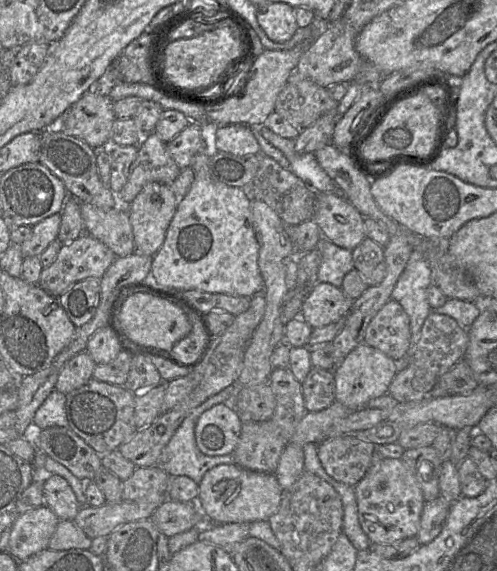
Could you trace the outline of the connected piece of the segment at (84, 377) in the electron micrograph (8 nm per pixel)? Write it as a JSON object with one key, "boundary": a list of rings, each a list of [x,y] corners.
{"boundary":[[[86,350],[73,356],[62,368],[55,390],[66,395],[85,385],[93,378],[95,365],[96,363]]]}

